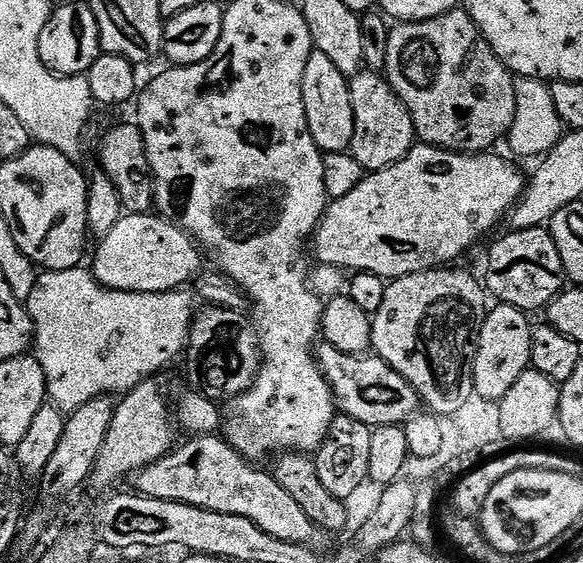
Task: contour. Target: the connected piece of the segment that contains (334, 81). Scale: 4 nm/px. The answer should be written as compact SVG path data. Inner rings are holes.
M313 50L310 58L306 62L306 70L302 74L302 98L306 102L306 122L310 134L314 138L314 142L320 147L321 153L327 154L329 152L348 152L352 146L352 139L354 138L354 106L350 102L350 90L348 89L349 77L342 74L342 70L338 70L338 66L334 66L334 62L330 62L330 58L326 58L326 54Z

